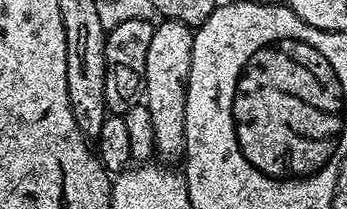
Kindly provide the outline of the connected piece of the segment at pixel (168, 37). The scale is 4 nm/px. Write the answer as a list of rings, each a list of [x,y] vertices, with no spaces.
[[[161,21],[156,26],[150,49],[146,51],[146,88],[144,96],[154,123],[156,154],[179,159],[184,152],[186,124],[186,92],[190,76],[190,56],[194,48],[193,27],[181,22]]]

